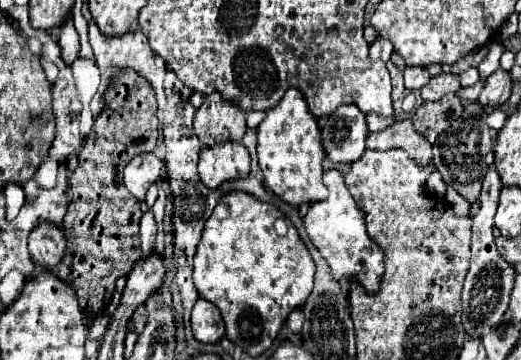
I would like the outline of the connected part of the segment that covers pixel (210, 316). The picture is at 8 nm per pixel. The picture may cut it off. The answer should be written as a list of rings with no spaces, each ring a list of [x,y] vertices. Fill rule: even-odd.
[[[198,299],[192,309],[192,333],[200,343],[218,343],[224,337],[222,315],[206,299]]]

